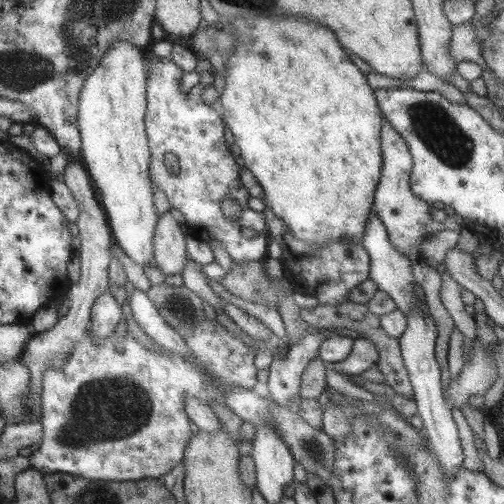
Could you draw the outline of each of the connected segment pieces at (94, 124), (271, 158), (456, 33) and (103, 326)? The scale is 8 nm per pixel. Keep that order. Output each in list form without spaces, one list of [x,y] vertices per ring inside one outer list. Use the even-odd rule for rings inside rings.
[[[112,41],[104,53],[100,66],[84,81],[78,104],[78,125],[81,134],[81,155],[93,187],[105,210],[112,236],[117,245],[143,267],[154,265],[156,225],[159,214],[154,204],[155,186],[150,176],[151,152],[145,129],[147,112],[146,64],[149,51],[136,48],[128,41]]]
[[[272,16],[272,18],[236,17],[232,19],[232,26],[235,30],[236,43],[234,43],[234,55],[226,60],[226,85],[223,93],[219,96],[220,104],[224,111],[224,121],[230,128],[235,143],[240,147],[244,166],[255,175],[256,180],[264,189],[265,208],[269,208],[283,224],[287,224],[287,228],[291,230],[295,238],[303,240],[306,244],[326,246],[339,240],[349,240],[354,244],[361,244],[375,201],[375,192],[380,184],[383,165],[382,112],[364,72],[348,58],[348,54],[338,44],[336,36],[332,32],[328,32],[326,28],[320,28],[318,24],[302,22],[296,18],[274,18]]]
[[[473,22],[453,26],[452,39],[450,39],[450,54],[456,62],[469,60],[477,62],[482,68],[487,68],[486,61],[482,57],[482,42],[472,29]]]
[[[107,292],[99,296],[92,305],[91,332],[95,338],[108,338],[122,318],[122,307],[114,299],[114,296]]]

